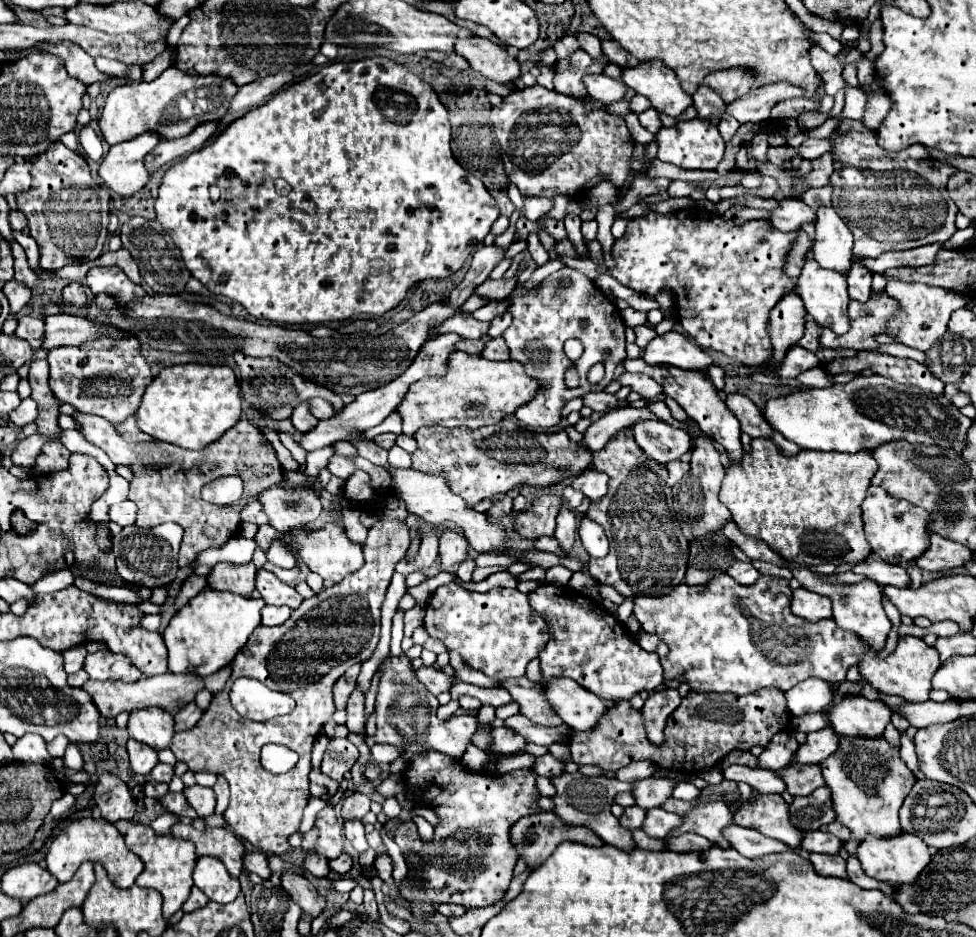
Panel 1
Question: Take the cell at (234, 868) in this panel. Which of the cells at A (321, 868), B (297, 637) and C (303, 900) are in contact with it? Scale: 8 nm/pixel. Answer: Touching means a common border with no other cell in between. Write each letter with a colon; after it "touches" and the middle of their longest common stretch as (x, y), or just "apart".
A: apart
B: touches (235, 834)
C: apart

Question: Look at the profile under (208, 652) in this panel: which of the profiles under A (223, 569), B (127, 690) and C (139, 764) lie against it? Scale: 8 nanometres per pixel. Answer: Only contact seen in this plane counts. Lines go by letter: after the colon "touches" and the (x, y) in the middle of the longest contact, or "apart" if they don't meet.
A: touches (230, 591)
B: touches (185, 673)
C: apart

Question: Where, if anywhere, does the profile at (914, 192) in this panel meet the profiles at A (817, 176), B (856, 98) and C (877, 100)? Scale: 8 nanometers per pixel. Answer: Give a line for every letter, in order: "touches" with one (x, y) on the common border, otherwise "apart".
A: touches (833, 167)
B: touches (850, 118)
C: touches (865, 126)

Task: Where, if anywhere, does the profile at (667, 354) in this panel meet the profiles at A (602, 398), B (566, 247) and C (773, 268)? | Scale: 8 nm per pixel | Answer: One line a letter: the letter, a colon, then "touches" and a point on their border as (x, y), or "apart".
A: apart
B: apart
C: touches (697, 344)

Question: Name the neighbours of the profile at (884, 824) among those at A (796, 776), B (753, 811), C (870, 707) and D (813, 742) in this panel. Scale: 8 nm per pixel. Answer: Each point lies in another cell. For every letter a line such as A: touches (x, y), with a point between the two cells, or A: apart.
A: touches (822, 774)
B: apart
C: touches (861, 737)
D: touches (833, 751)

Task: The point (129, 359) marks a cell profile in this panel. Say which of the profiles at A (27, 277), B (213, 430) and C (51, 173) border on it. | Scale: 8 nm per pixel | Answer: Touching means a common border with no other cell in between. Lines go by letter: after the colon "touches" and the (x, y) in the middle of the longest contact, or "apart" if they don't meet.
A: apart
B: touches (142, 396)
C: apart

